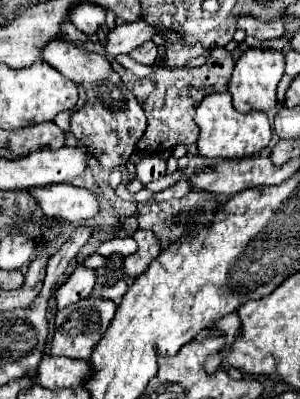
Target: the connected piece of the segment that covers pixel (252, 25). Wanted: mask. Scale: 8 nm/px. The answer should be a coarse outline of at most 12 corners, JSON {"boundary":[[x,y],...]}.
{"boundary":[[237,18],[237,28],[257,40],[283,36],[283,20]]}

